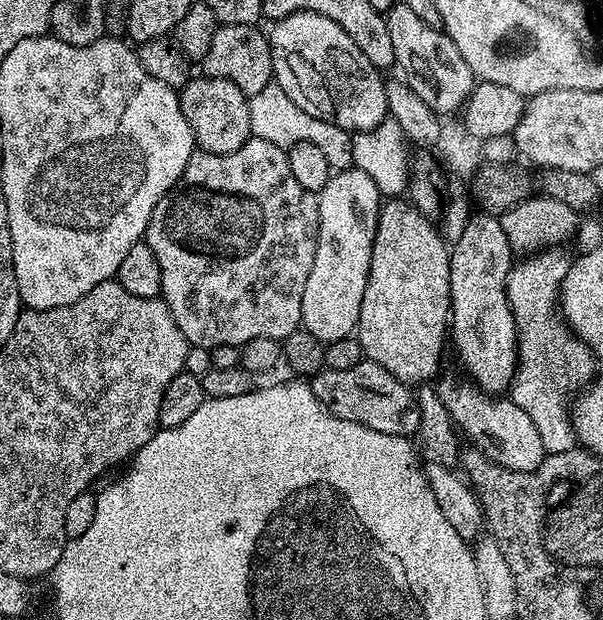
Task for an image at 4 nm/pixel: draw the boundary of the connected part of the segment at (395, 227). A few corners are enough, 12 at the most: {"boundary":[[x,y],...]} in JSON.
{"boundary":[[383,204],[356,330],[411,387],[448,345],[450,250]]}

